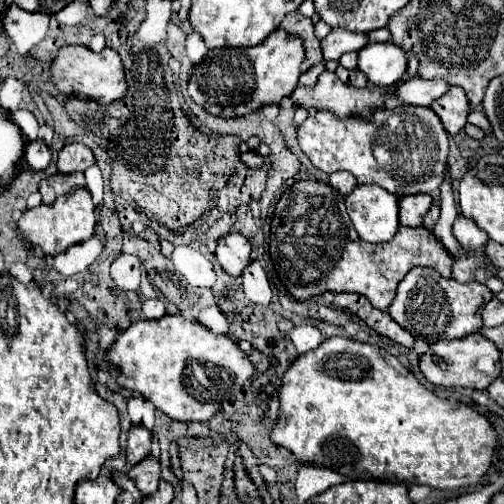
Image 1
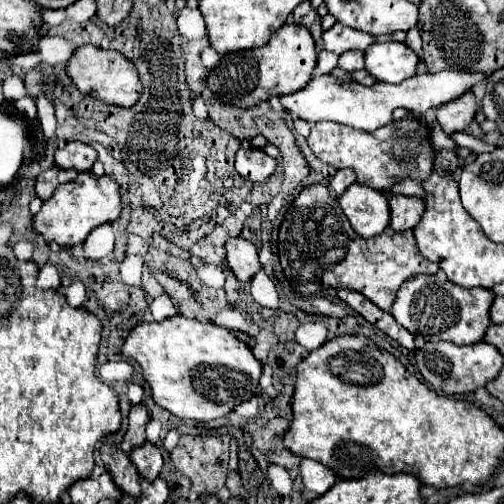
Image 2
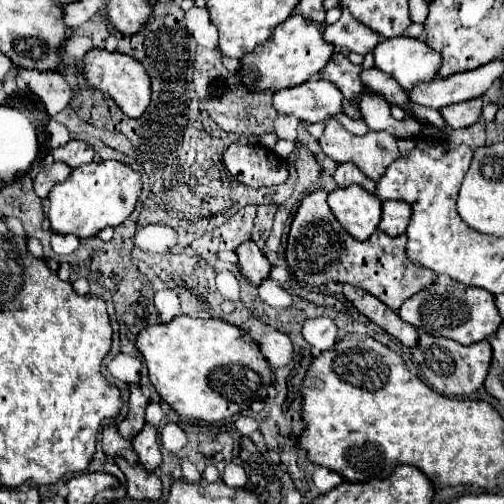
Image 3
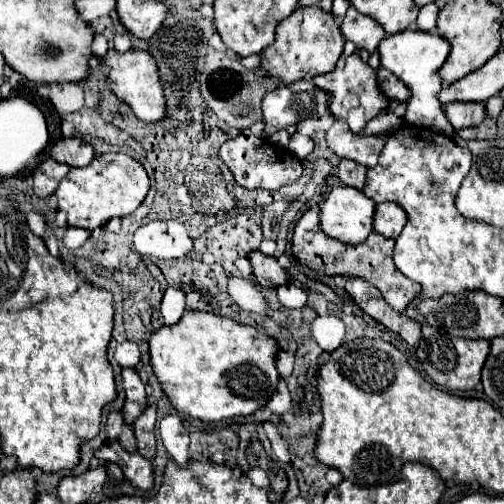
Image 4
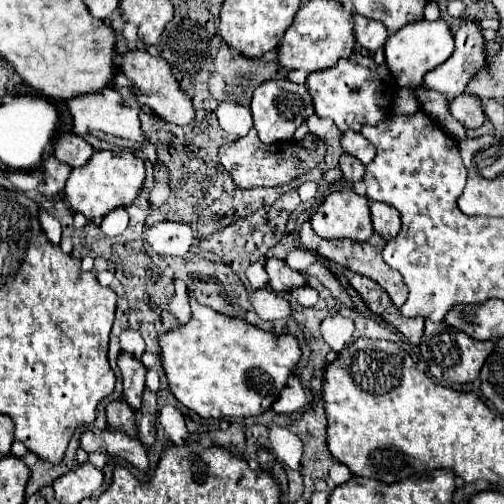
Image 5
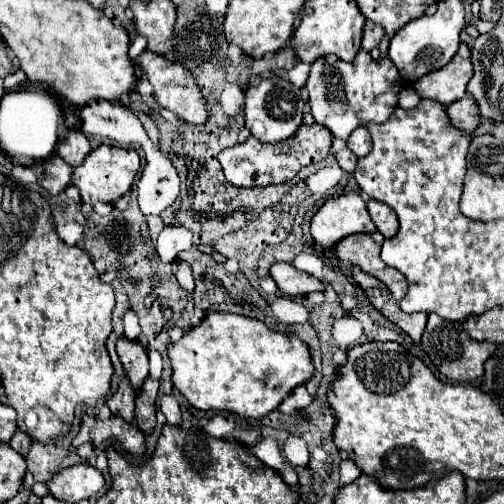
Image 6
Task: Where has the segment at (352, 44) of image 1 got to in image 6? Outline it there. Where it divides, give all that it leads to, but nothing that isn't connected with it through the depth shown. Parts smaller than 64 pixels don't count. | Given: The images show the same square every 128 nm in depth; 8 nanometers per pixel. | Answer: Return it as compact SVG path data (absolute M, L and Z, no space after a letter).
M366 20L364 34L362 34L362 50L370 52L372 48L376 48L380 44L382 36L384 36L384 28L380 28L378 24L372 24L370 20Z

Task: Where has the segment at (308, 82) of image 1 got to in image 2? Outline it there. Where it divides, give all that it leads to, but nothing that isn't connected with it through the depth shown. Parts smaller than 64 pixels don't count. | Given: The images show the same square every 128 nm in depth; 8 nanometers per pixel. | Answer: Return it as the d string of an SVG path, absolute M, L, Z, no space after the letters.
M320 50L320 52L318 52L316 70L318 70L320 74L332 72L332 70L336 68L336 64L338 64L338 56L332 56L332 52L328 52L328 50Z

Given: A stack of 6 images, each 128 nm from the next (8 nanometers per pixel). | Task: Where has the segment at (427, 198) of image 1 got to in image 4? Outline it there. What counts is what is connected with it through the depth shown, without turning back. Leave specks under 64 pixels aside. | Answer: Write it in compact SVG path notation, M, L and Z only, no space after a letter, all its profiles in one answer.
M382 202L376 206L374 230L386 238L396 238L406 224L406 212L394 202Z

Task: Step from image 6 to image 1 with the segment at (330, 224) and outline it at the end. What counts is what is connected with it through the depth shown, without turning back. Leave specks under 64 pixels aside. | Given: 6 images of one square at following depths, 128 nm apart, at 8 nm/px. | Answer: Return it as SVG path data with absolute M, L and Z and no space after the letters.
M358 186L346 196L346 208L358 236L366 242L390 242L400 228L398 198L380 186Z

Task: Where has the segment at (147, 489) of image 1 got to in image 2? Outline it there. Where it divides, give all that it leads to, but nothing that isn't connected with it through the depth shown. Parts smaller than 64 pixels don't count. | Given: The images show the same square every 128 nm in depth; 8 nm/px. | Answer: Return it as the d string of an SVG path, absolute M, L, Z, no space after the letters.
M144 442L140 448L132 450L130 460L136 466L138 474L142 478L146 478L148 482L154 482L160 476L160 470L162 470L162 464L164 464L160 450L150 442Z

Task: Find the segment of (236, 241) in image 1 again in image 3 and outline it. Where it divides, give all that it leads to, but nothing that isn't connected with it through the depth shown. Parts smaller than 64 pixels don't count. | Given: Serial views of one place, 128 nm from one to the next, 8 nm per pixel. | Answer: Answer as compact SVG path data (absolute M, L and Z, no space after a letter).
M254 242L240 244L236 248L236 254L238 254L238 266L250 284L256 286L260 284L260 280L268 278L270 262L266 260L266 256L260 252L260 248Z

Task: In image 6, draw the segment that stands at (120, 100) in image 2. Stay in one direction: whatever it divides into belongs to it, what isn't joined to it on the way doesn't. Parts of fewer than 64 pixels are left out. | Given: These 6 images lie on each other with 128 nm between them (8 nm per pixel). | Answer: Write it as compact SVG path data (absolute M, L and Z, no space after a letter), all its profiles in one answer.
M144 50L138 58L136 58L136 64L138 68L148 76L150 84L154 86L154 100L174 112L180 120L188 122L188 124L204 124L208 120L208 110L206 110L206 104L204 104L204 98L200 96L200 90L196 88L196 82L192 80L192 74L182 68L180 64L174 64L170 60L166 60L164 56L160 54L154 54L150 50Z

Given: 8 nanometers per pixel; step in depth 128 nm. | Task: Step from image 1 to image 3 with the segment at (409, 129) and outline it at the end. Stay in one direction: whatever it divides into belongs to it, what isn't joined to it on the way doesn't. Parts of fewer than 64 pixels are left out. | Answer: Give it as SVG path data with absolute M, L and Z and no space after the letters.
M330 118L326 122L326 128L322 132L322 136L318 138L318 144L322 148L322 152L332 158L334 162L338 164L344 164L344 162L352 162L356 164L372 182L378 182L384 174L384 170L400 158L400 148L398 148L398 138L388 134L388 132L368 132L364 136L356 136L352 132L348 132L338 120Z

